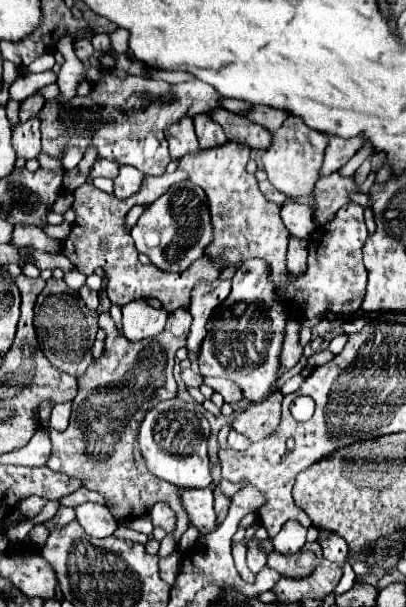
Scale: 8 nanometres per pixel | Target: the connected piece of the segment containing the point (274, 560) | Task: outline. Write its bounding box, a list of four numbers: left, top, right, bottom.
[268,553,288,573]

